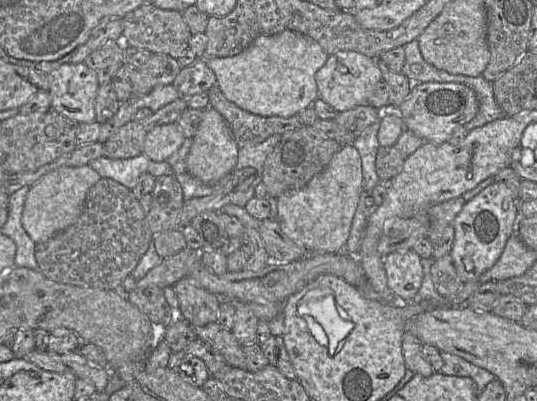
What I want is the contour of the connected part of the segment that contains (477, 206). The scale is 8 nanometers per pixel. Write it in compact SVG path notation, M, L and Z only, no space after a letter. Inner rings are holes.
M494 182L465 202L454 219L454 242L450 252L457 276L463 283L477 280L497 262L507 240L514 235L517 214L517 201L503 183Z

